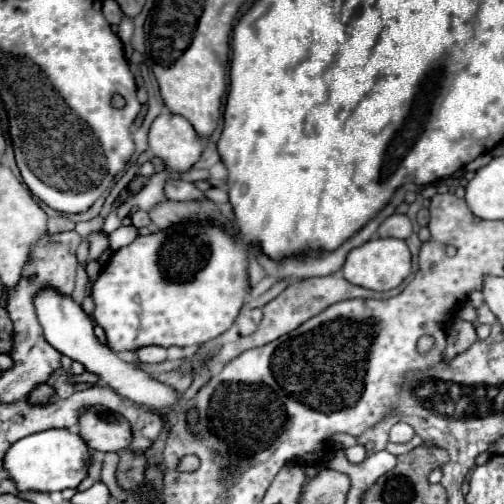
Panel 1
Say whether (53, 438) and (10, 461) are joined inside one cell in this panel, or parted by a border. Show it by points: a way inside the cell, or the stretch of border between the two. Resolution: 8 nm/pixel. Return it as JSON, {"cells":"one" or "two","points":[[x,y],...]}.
{"cells":"one","points":[[26,449]]}

